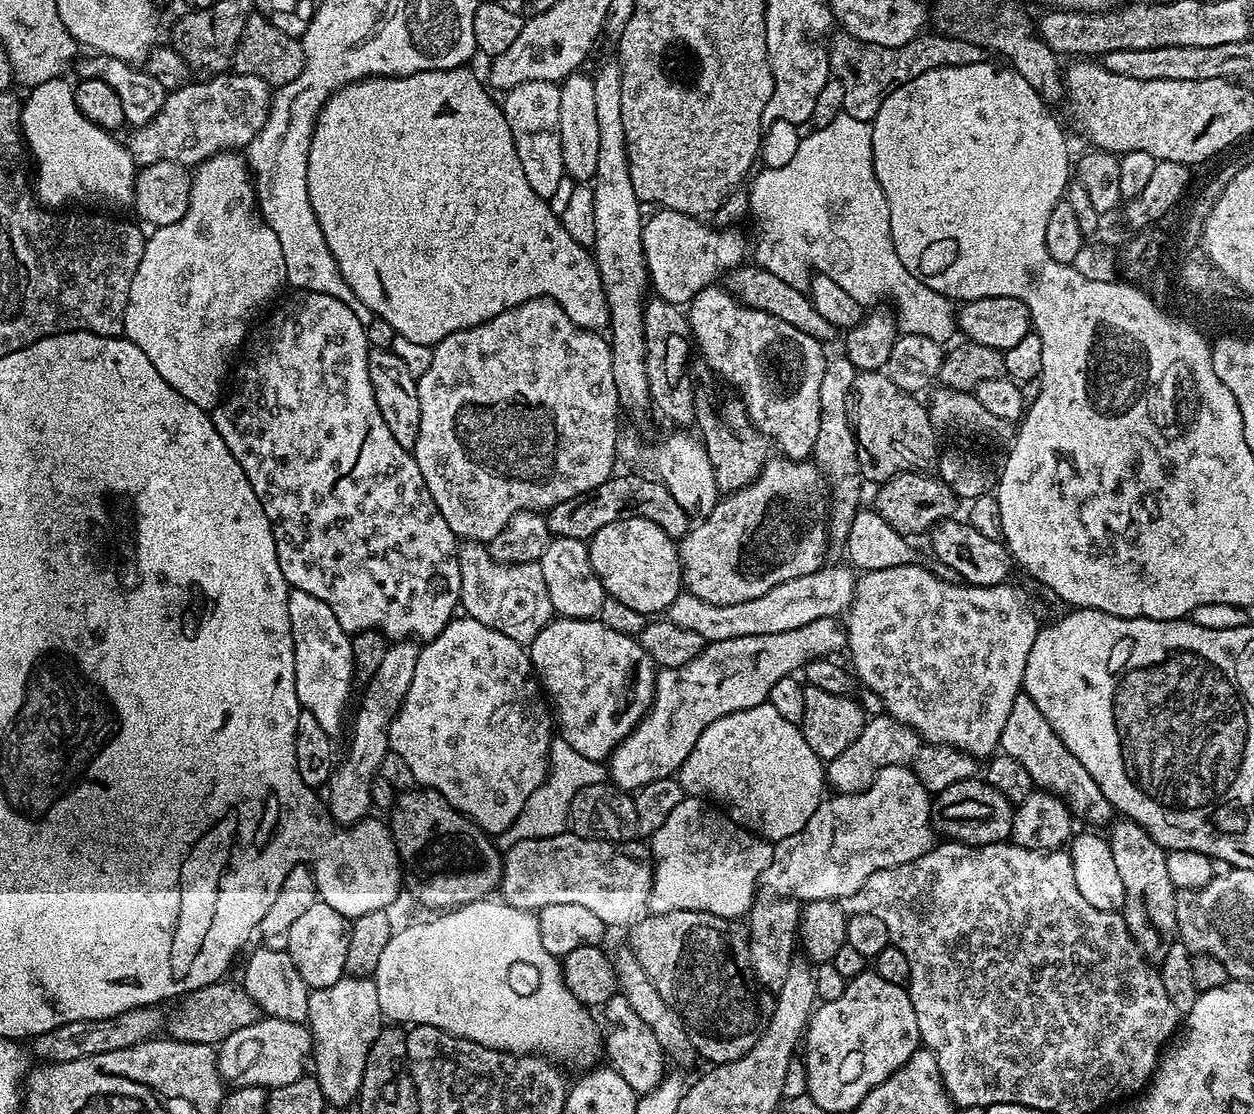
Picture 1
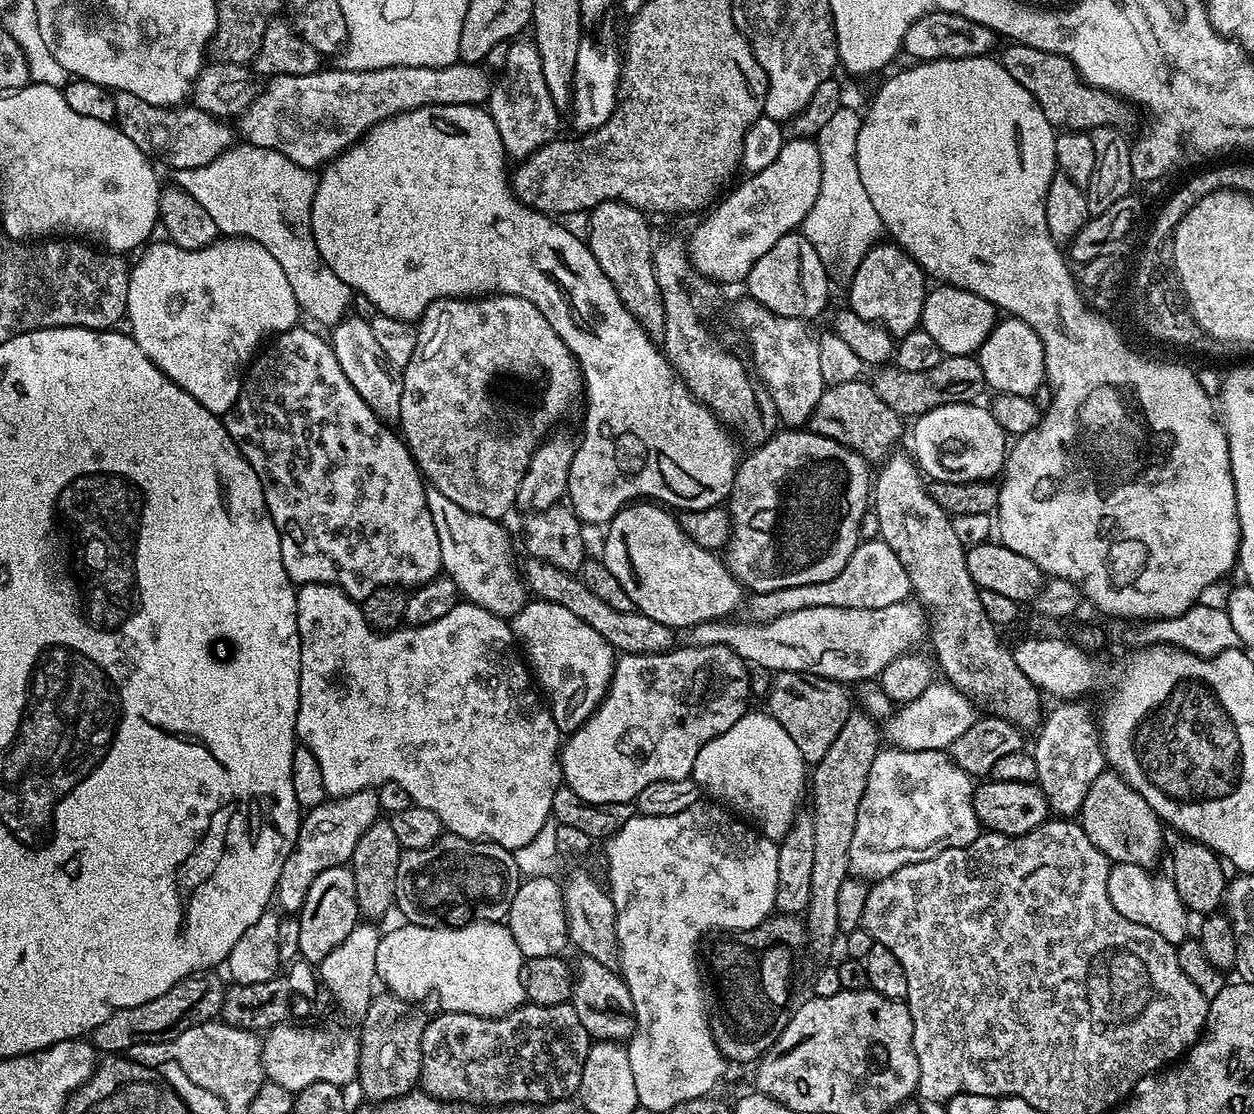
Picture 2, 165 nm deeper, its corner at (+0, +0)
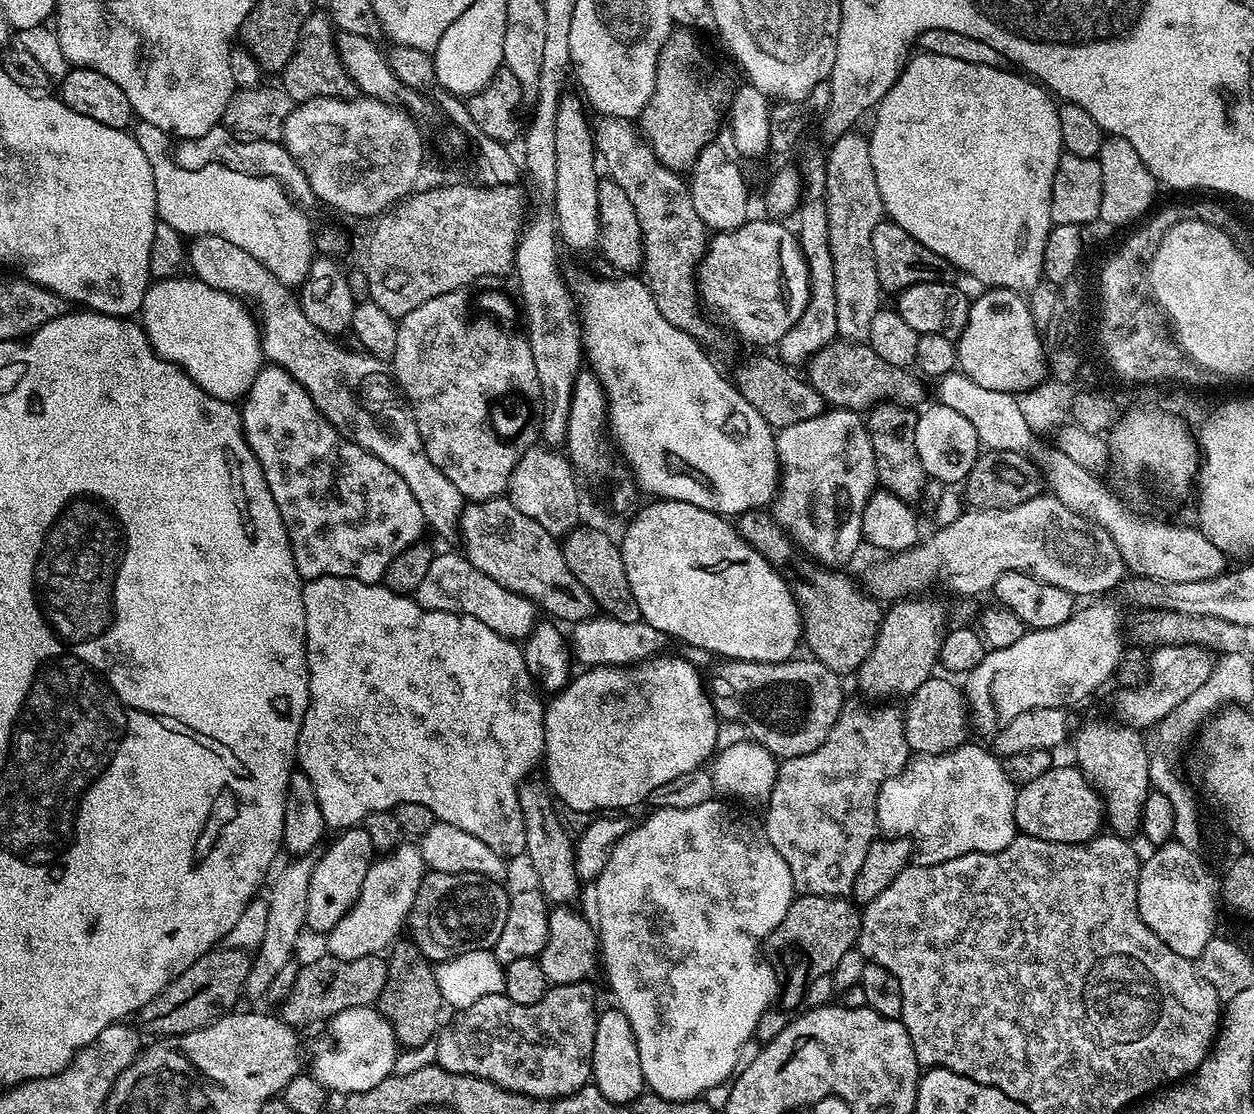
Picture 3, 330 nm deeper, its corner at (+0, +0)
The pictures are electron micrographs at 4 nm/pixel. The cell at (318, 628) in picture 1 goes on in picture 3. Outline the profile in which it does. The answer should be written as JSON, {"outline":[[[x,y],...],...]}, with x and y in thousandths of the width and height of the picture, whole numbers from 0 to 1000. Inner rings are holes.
{"outline":[[[254,517],[253,521],[247,521],[242,524],[242,547],[244,548],[244,583],[246,584],[246,636],[241,648],[241,655],[238,659],[238,670],[236,671],[236,680],[238,692],[250,706],[250,713],[254,716],[254,724],[257,727],[257,734],[262,744],[274,745],[276,743],[283,743],[293,732],[299,729],[308,729],[313,727],[321,721],[336,721],[345,729],[347,735],[352,739],[358,739],[359,741],[364,741],[370,745],[372,749],[376,749],[379,752],[384,753],[388,759],[396,764],[401,770],[415,768],[419,759],[419,749],[418,748],[418,735],[416,727],[413,724],[413,709],[419,700],[425,696],[424,689],[427,685],[433,683],[435,679],[435,669],[434,666],[434,641],[435,633],[431,632],[427,626],[429,622],[428,615],[421,603],[421,599],[418,593],[417,581],[412,575],[406,575],[401,567],[391,566],[388,558],[381,558],[381,555],[368,553],[366,549],[353,549],[351,547],[339,546],[337,541],[333,540],[329,535],[319,535],[316,531],[307,528],[305,523],[293,524],[288,521],[283,521],[278,517]]]}

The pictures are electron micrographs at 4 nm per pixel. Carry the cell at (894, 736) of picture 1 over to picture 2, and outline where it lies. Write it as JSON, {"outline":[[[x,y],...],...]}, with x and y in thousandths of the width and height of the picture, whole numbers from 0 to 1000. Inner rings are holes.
{"outline":[[[744,612],[725,632],[719,632],[707,647],[707,664],[712,671],[719,673],[756,673],[770,655],[774,655],[777,645],[776,629],[765,618],[755,612]]]}

